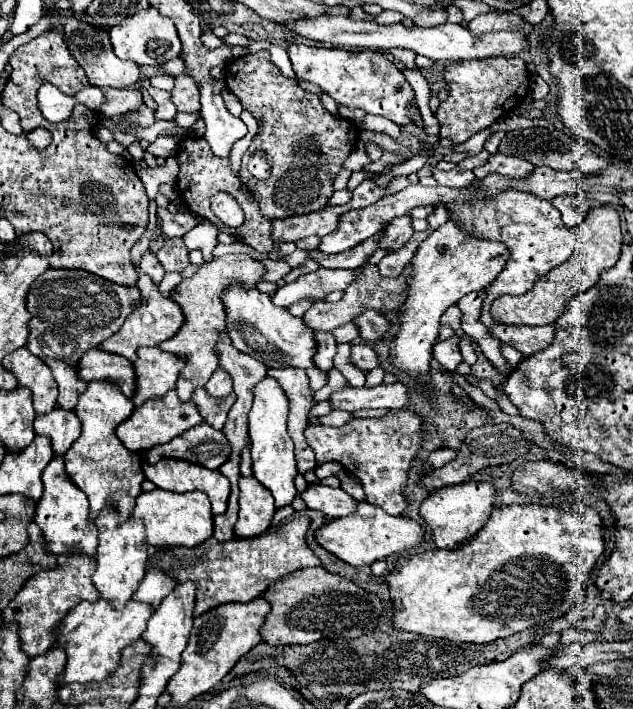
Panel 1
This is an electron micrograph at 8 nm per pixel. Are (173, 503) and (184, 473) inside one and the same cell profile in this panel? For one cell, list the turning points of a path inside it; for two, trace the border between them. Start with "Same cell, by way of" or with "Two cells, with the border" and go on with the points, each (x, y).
Two cells, with the border (156, 487), (179, 494), (192, 491), (204, 492), (210, 500), (211, 512), (214, 517)

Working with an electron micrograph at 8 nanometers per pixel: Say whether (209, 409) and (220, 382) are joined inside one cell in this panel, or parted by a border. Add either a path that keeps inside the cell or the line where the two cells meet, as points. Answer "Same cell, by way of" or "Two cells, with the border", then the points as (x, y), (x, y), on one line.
Two cells, with the border (205, 387), (207, 394), (211, 396), (212, 399), (218, 401), (226, 399), (227, 396), (230, 396), (233, 393)

